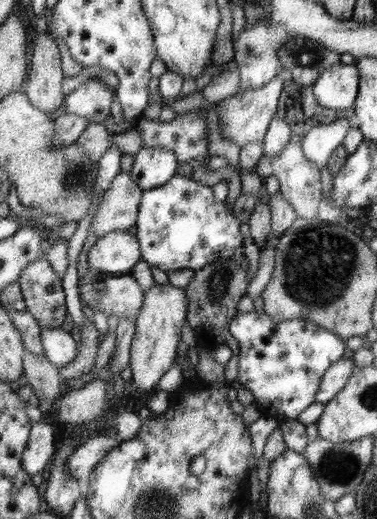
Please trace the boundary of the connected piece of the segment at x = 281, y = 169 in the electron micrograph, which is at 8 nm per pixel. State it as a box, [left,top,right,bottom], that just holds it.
[254,132,322,219]

